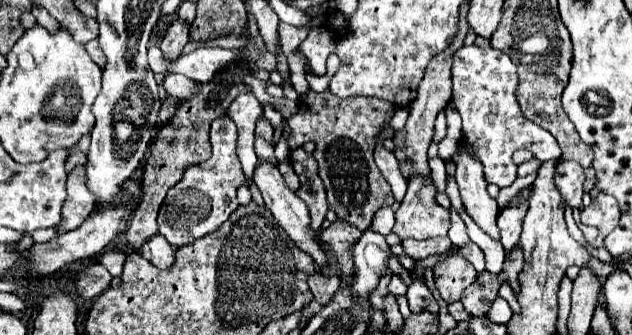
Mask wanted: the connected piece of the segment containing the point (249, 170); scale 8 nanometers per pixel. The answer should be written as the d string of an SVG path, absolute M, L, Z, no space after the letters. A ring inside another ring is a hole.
M243 94L233 100L231 108L227 108L227 116L231 116L231 120L235 120L235 126L239 128L237 154L239 154L243 172L249 180L257 164L257 154L253 152L253 134L255 134L257 120L263 116L263 106L253 94Z

